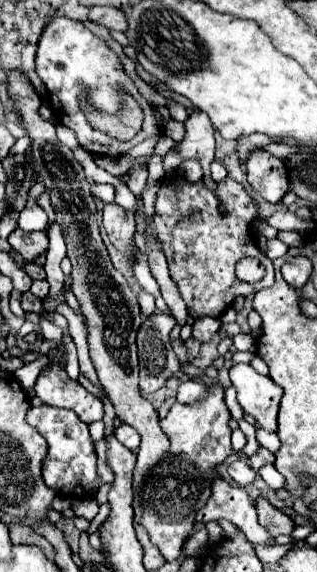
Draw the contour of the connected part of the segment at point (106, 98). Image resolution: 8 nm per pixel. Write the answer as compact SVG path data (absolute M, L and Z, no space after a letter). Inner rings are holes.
M55 17L41 33L39 47L37 47L37 57L35 57L35 71L47 87L49 101L59 105L59 111L57 111L59 121L75 131L77 141L85 151L89 151L93 155L107 155L107 157L127 155L135 147L135 143L141 143L141 141L159 133L159 125L157 125L157 119L155 119L153 105L147 103L137 93L133 81L125 75L123 63L115 55L115 51L101 37L93 35L87 27L83 27L83 23L73 21L69 17ZM83 87L87 87L87 93L91 97L91 105L95 109L111 113L111 115L117 115L123 109L121 91L133 95L133 99L141 105L141 109L145 113L145 121L143 121L141 131L131 141L117 141L111 135L91 127L89 121L83 117L83 109L79 105L79 95L83 93Z

